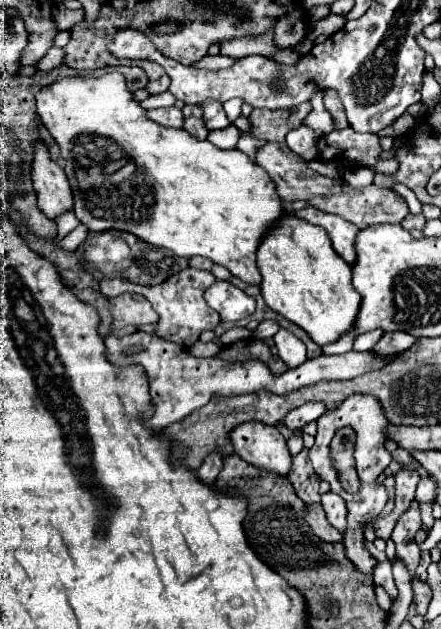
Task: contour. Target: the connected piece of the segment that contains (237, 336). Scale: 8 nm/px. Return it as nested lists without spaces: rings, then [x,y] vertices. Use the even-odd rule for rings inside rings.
[[[234,327],[234,329],[230,329],[230,331],[226,331],[221,335],[219,340],[223,345],[228,346],[230,343],[236,343],[236,341],[246,339],[246,337],[250,337],[250,335],[252,335],[252,333],[250,333],[248,329],[244,329],[244,327]]]

